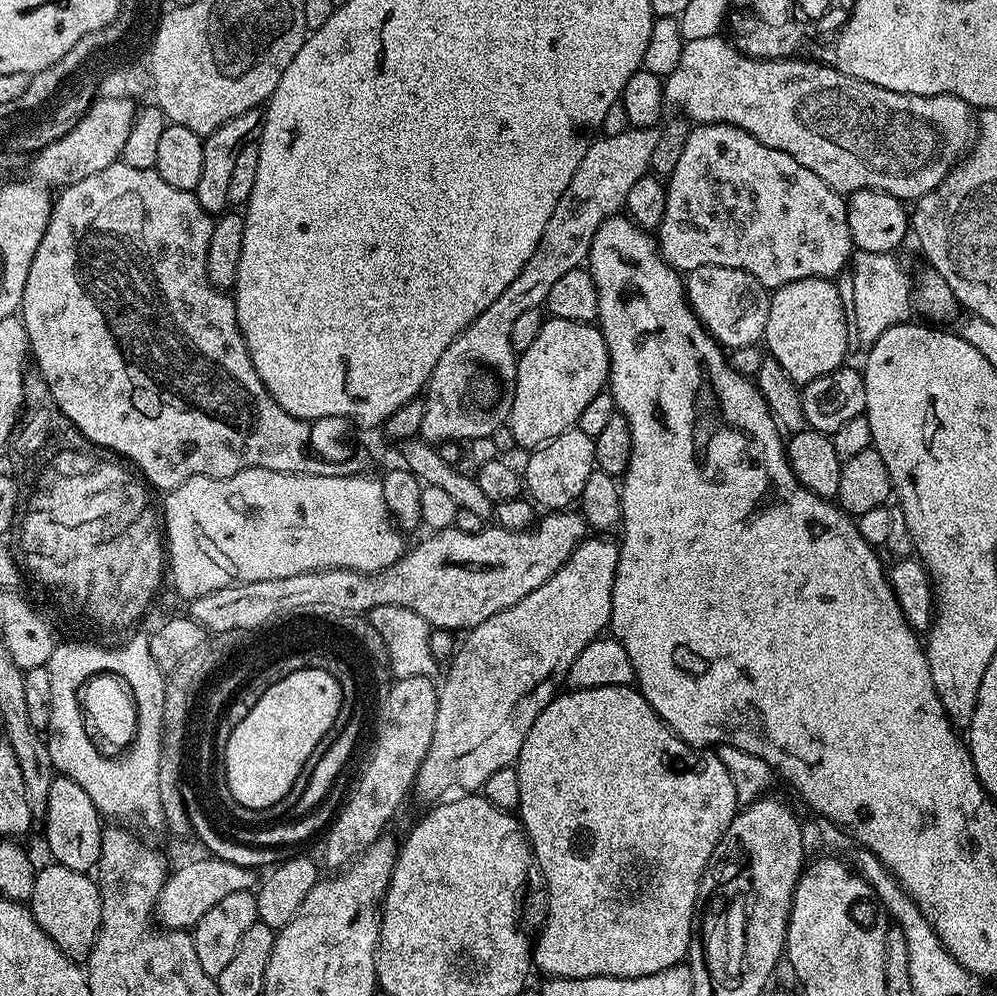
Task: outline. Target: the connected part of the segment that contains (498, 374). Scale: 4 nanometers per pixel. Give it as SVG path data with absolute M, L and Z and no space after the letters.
M629 127L627 132L614 136L601 135L600 140L593 139L589 143L582 162L578 162L578 170L574 170L574 178L570 178L570 186L562 190L562 198L558 198L558 206L554 206L554 214L550 214L546 230L542 230L542 238L534 254L530 254L530 262L522 266L518 278L514 278L514 282L510 282L510 286L506 286L506 290L498 294L498 298L494 298L494 302L490 302L490 306L486 306L486 310L482 310L482 314L478 314L472 324L461 327L458 338L454 338L446 354L438 358L438 366L434 366L432 371L430 391L426 396L425 418L419 433L429 444L439 446L445 441L487 441L499 427L509 423L516 393L518 359L517 352L510 346L510 326L514 326L518 314L531 308L540 308L547 301L554 282L558 282L562 274L581 267L587 261L594 234L598 234L598 226L602 226L608 217L617 215L624 207L626 194L630 194L630 186L634 186L638 178L649 175L656 138L657 133L651 128Z

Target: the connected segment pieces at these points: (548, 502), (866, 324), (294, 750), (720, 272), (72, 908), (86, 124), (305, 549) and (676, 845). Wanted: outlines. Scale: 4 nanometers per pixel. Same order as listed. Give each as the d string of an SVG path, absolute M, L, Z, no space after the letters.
M573 426L540 447L531 449L527 453L528 461L522 467L522 484L527 495L544 510L571 509L579 501L590 474L597 471L595 445L593 437L582 434L580 428Z
M857 251L850 261L850 271L854 278L854 306L850 310L850 324L854 329L854 340L863 346L870 346L894 326L905 323L914 312L914 280L908 277L899 255L890 252Z
M304 668L285 671L283 678L271 684L262 698L254 702L254 710L250 710L250 714L246 714L246 718L234 726L226 742L226 750L222 755L222 773L227 780L229 797L236 799L240 808L253 808L259 812L281 801L294 785L295 778L314 753L318 742L322 741L322 736L334 726L341 706L343 690L326 670Z
M698 266L698 270L687 273L684 293L688 295L688 305L700 319L704 329L720 343L725 350L742 348L751 344L759 345L764 338L766 318L770 314L770 292L746 270L734 270L734 266Z
M48 862L44 869L36 872L30 907L38 926L46 930L62 954L77 962L87 961L102 922L100 885L89 873Z
M108 96L105 100L97 99L64 137L43 145L32 156L37 155L32 160L31 175L45 186L67 186L74 182L82 182L82 178L90 178L90 174L98 174L98 170L106 170L106 166L117 163L123 157L137 111L137 105L132 105L120 96Z
M243 468L238 474L226 478L210 478L195 476L182 486L171 489L164 500L162 520L166 525L166 552L170 557L170 572L180 576L180 584L175 585L179 599L191 602L196 595L205 596L214 590L229 588L235 584L246 582L266 582L270 578L290 578L303 572L317 572L323 568L349 568L355 572L383 572L400 561L406 551L405 533L398 530L390 510L386 506L383 479L372 477L372 474L357 474L355 476L299 476L293 472L275 472L265 468Z
M627 684L618 686L598 686L597 688L577 688L564 690L555 696L534 718L526 742L515 762L518 774L520 806L518 819L522 831L530 845L534 864L540 867L544 880L548 883L548 917L540 932L540 941L534 944L534 964L541 968L548 978L590 978L591 976L621 976L624 980L637 980L640 976L658 974L675 964L685 963L689 948L692 947L694 921L698 916L700 880L708 863L712 861L714 850L722 834L738 811L734 780L730 771L712 750L701 750L678 738L658 718L658 714L646 702L646 698L635 687Z

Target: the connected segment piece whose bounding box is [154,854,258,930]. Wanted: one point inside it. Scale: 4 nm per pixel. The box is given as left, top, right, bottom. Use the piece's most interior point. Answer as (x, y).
(187, 894)

